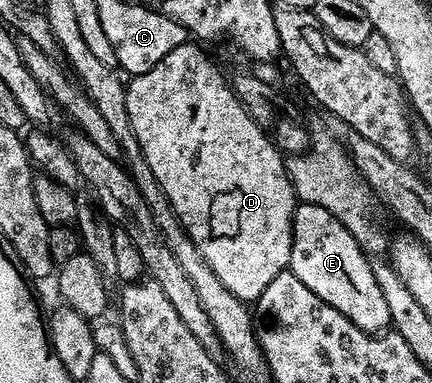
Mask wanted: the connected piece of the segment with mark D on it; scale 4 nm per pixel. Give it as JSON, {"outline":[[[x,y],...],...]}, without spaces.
{"outline":[[[186,42],[175,46],[175,50],[171,50],[171,54],[167,54],[167,58],[163,58],[163,62],[155,62],[155,66],[151,66],[151,70],[147,70],[147,74],[139,74],[128,81],[125,89],[127,118],[131,122],[131,130],[141,147],[141,153],[145,155],[147,166],[151,166],[151,174],[155,174],[163,194],[169,200],[172,212],[176,216],[176,223],[181,228],[185,227],[190,242],[197,247],[196,255],[205,260],[207,266],[211,266],[211,270],[215,272],[215,278],[219,278],[219,282],[223,282],[223,286],[227,286],[227,290],[231,290],[231,294],[235,294],[235,298],[246,302],[256,302],[263,294],[263,290],[267,290],[271,278],[275,278],[280,272],[289,268],[291,242],[293,241],[293,212],[297,208],[299,197],[293,193],[293,183],[289,181],[287,160],[281,149],[271,139],[270,133],[253,120],[245,105],[241,103],[241,99],[237,97],[237,93],[233,91],[227,76],[225,80],[224,74],[217,69],[216,62],[209,60],[208,54],[200,48],[202,45],[197,44]]]}

